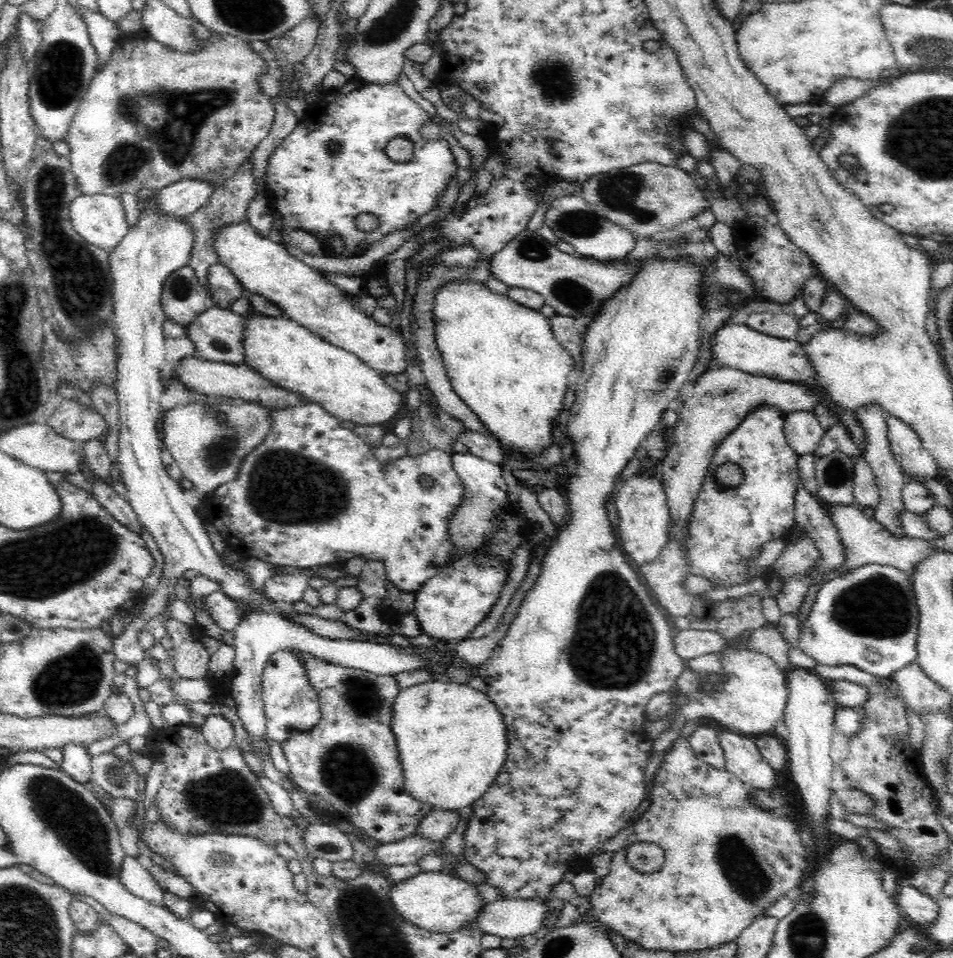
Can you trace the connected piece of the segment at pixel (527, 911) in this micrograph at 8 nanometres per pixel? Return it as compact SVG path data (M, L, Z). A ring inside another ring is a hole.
M502 899L487 904L471 926L486 934L519 940L548 923L546 900Z

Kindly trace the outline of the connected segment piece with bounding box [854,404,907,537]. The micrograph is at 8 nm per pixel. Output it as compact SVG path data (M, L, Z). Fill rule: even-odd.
M872 404L863 406L862 412L854 412L856 419L862 427L862 431L866 433L866 442L863 448L863 457L868 461L868 464L874 471L874 476L879 486L879 492L881 495L881 502L875 509L875 519L886 527L892 535L896 537L903 537L905 534L902 532L899 523L899 512L906 509L902 499L902 490L905 481L902 467L898 464L895 459L894 453L892 452L890 441L888 440L888 422L887 419L890 414L887 413L880 405Z

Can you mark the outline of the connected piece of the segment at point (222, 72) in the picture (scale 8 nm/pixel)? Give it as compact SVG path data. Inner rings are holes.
M141 28L135 34L124 33L120 36L120 40L117 41L108 62L93 76L65 138L70 147L68 158L77 182L77 189L81 194L109 194L118 198L122 192L136 195L144 188L160 190L173 182L186 180L186 178L207 180L215 188L222 186L224 182L228 182L238 172L238 168L251 158L253 150L270 134L274 124L276 112L274 101L268 95L264 95L262 87L260 87L260 76L268 72L266 59L267 57L262 57L256 53L246 39L229 34L216 33L215 31L211 31L211 37L204 41L198 50L192 52L178 52L166 47L166 45L162 45L162 43L152 39L144 28Z

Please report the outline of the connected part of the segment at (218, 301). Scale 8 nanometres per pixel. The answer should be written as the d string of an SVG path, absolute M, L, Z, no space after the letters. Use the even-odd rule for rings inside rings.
M222 263L213 264L207 274L209 290L211 290L212 299L210 304L230 309L245 292L236 278L236 275Z

